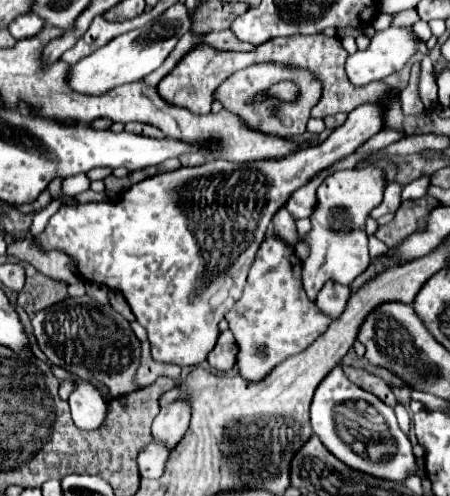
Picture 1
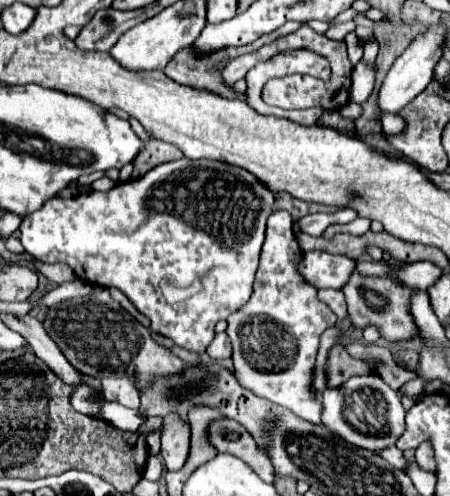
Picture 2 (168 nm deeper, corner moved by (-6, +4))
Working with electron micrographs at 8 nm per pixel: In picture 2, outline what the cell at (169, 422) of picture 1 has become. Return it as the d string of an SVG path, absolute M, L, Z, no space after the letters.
M169 414L161 434L161 456L169 472L181 470L189 454L189 424L181 422L179 416Z

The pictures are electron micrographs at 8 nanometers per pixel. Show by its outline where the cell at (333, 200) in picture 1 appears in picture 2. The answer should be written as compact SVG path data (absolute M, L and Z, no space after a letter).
M332 289L319 290L319 300L327 304L335 312L335 316L339 320L347 320L349 318L345 297L341 291Z

